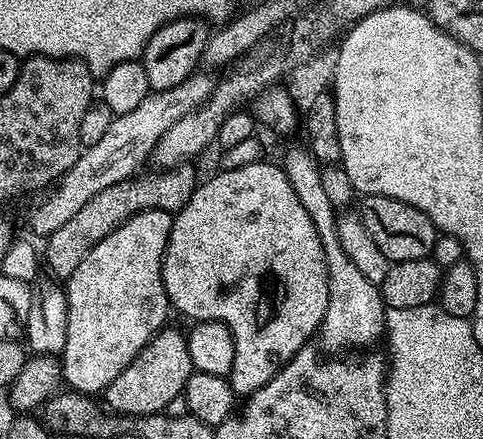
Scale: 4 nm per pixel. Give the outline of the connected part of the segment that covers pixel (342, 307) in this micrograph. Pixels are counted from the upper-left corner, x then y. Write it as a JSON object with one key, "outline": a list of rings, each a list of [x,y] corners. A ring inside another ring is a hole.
{"outline":[[[307,147],[291,149],[281,160],[281,167],[293,183],[293,191],[297,191],[297,199],[301,199],[301,207],[309,211],[309,219],[317,227],[317,235],[321,239],[321,247],[325,251],[325,267],[329,279],[329,307],[325,311],[325,319],[319,325],[317,341],[326,352],[335,355],[338,349],[351,349],[347,351],[363,351],[375,340],[384,336],[387,327],[388,310],[383,303],[383,296],[379,294],[379,287],[369,283],[360,269],[354,266],[345,255],[341,247],[341,239],[337,239],[337,208],[329,203],[329,198],[321,187],[321,165],[312,157],[311,150]]]}

